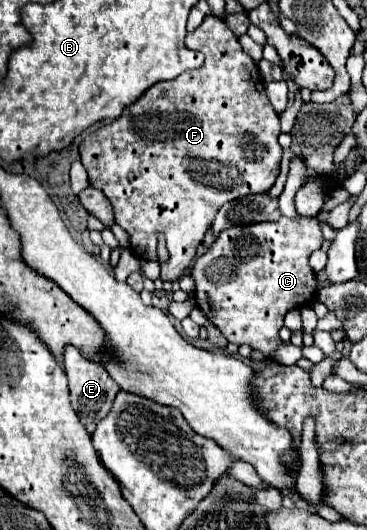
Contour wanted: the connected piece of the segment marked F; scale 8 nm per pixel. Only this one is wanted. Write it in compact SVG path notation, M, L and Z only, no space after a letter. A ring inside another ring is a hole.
M205 16L205 20L201 22L201 26L193 32L187 34L185 38L185 46L187 48L197 48L199 52L205 54L205 62L197 68L197 70L189 70L183 72L181 76L177 76L175 80L167 80L167 82L157 82L155 86L151 86L135 104L131 104L129 108L123 110L123 116L117 118L115 122L111 122L109 126L101 128L97 134L91 134L83 140L79 154L81 154L81 162L85 166L85 170L89 172L89 182L93 188L101 190L109 202L113 204L115 210L115 220L117 224L129 232L131 236L131 252L139 258L139 260L159 260L157 256L157 244L159 244L159 236L167 238L167 252L169 252L169 260L161 262L161 280L179 280L183 276L183 272L191 266L191 262L195 260L197 248L203 242L205 232L211 228L211 222L217 214L217 210L231 202L233 198L241 198L241 196L249 196L249 194L265 194L271 190L271 186L275 184L277 176L279 176L279 164L281 164L281 154L283 148L277 142L277 136L281 134L281 126L279 126L279 116L273 110L267 94L265 94L265 80L257 68L257 64L251 60L249 54L243 52L239 40L235 38L235 34L227 28L225 20L221 20L219 16Z

